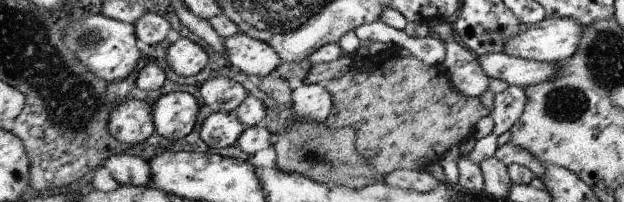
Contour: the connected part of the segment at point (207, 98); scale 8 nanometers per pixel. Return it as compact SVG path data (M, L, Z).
M223 74L211 75L199 89L203 103L212 112L233 112L249 94L241 83Z

